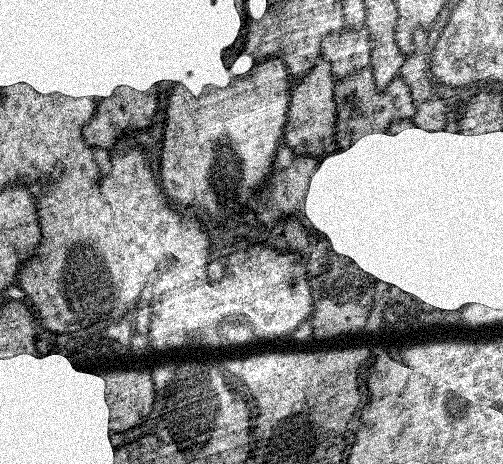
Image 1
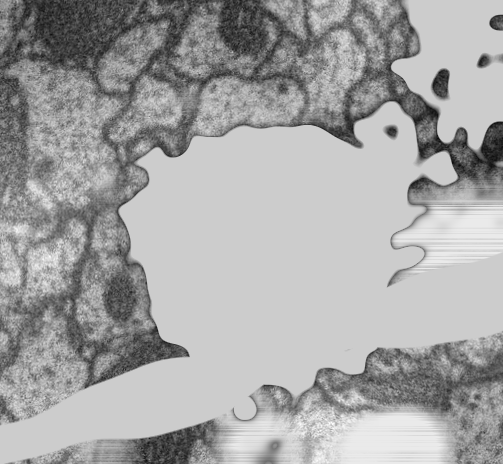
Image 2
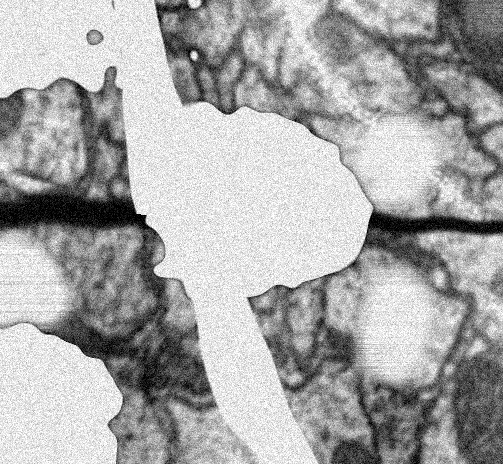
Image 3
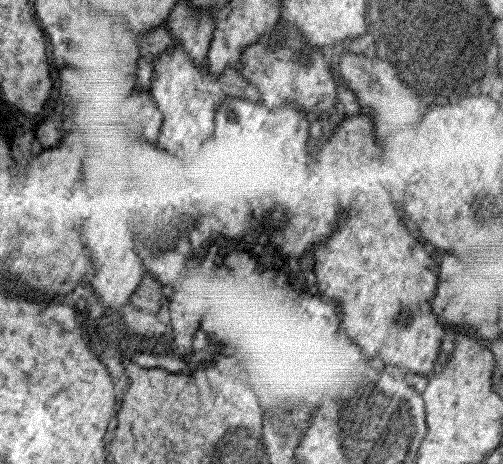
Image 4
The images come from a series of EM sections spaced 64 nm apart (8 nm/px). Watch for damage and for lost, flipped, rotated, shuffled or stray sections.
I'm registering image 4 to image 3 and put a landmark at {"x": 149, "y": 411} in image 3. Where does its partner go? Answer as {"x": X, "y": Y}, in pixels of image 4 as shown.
{"x": 97, "y": 359}

